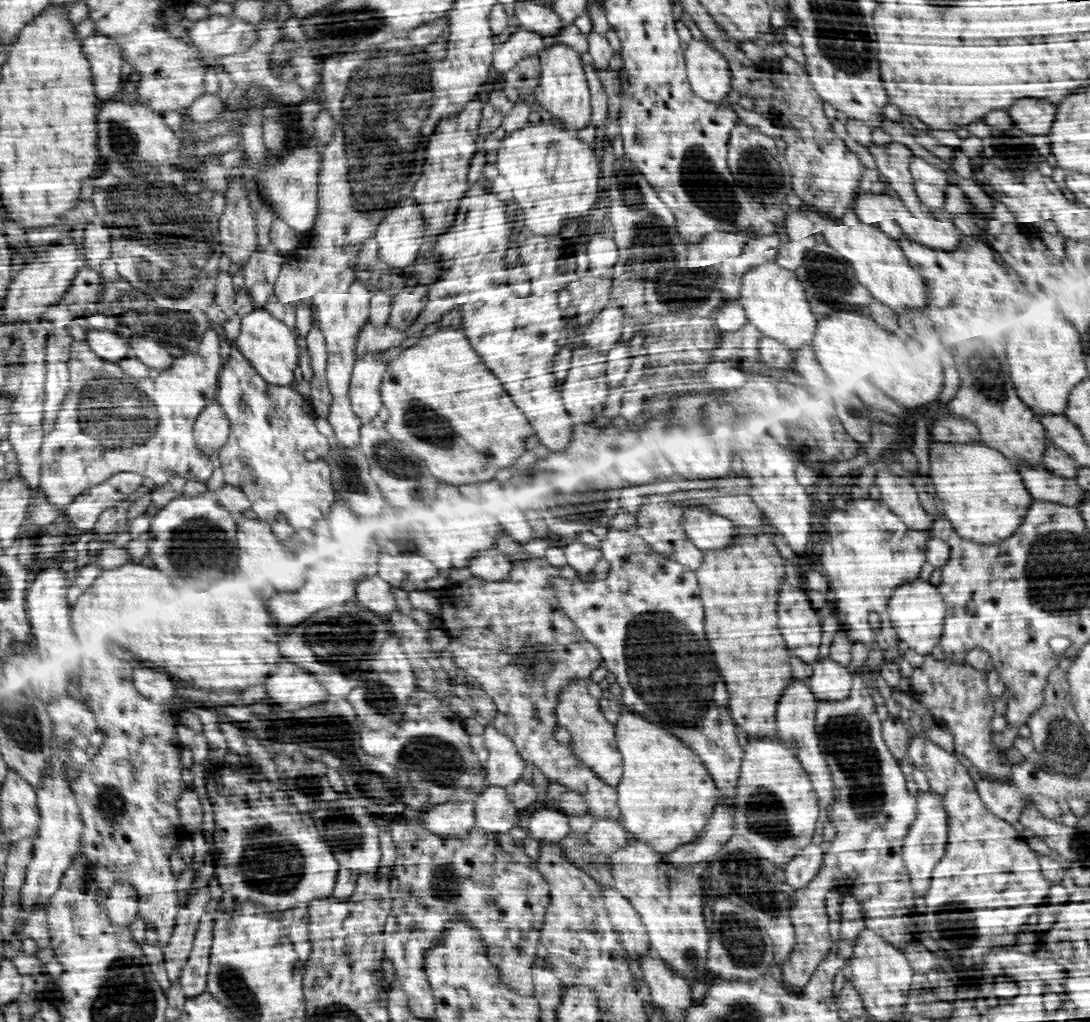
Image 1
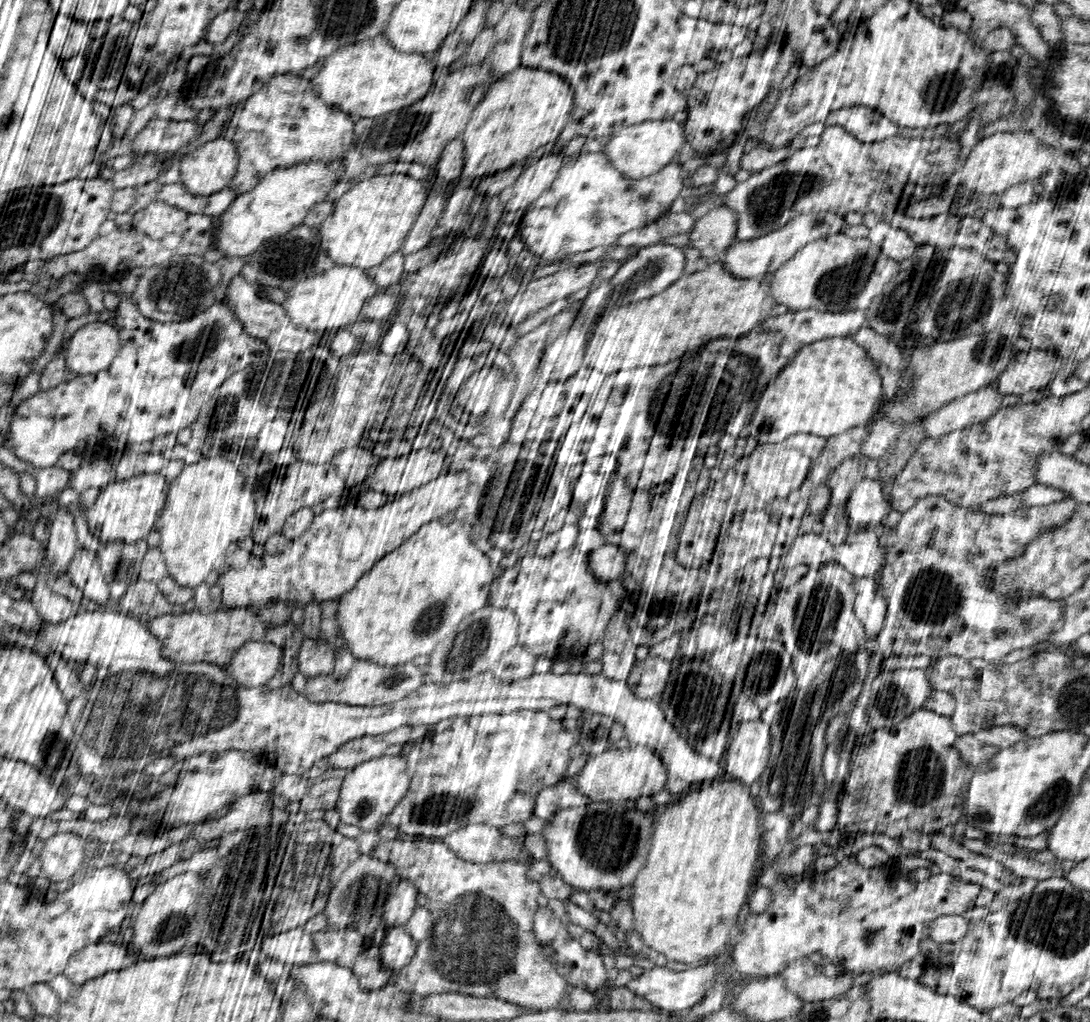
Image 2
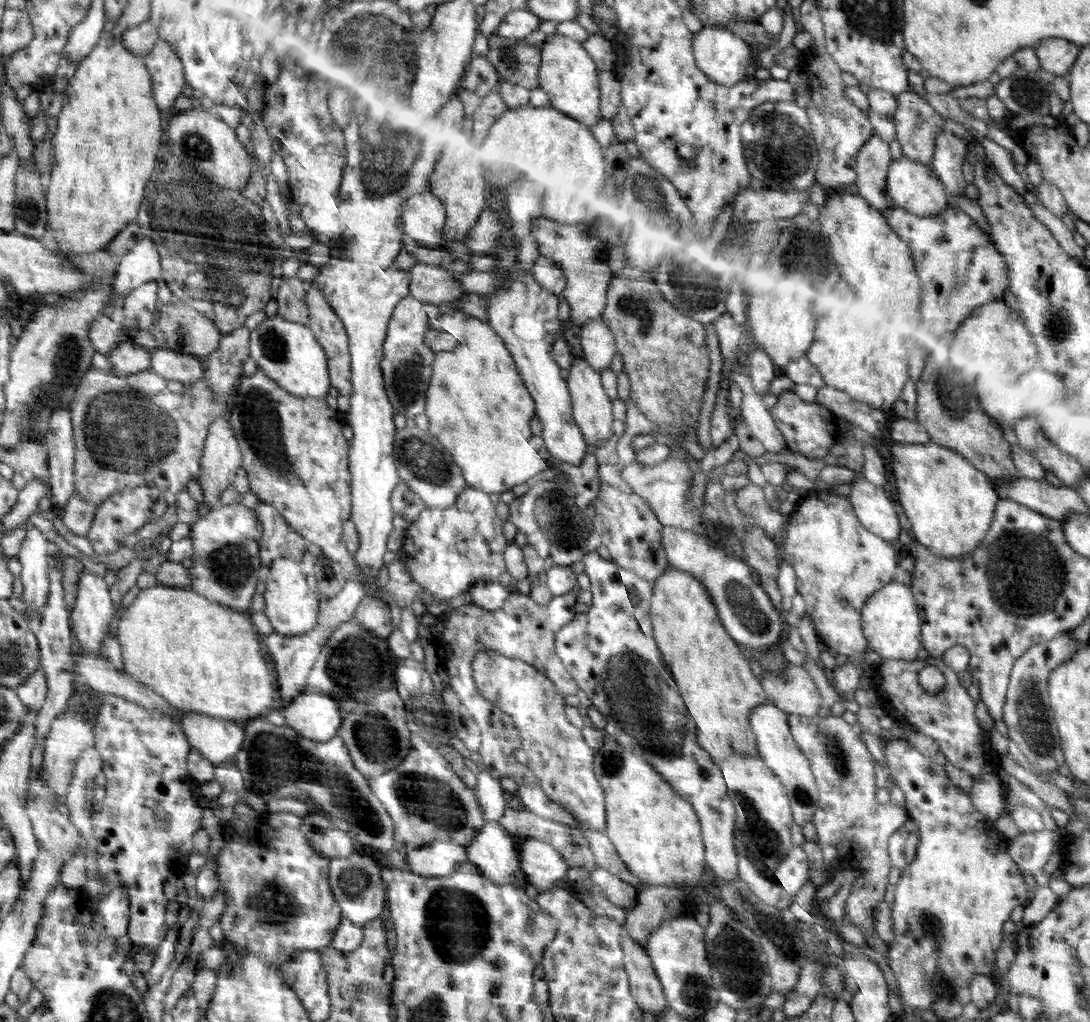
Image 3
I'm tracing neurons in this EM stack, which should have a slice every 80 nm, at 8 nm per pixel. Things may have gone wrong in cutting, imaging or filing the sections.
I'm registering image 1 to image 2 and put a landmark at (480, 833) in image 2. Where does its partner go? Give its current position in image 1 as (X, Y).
(217, 438)

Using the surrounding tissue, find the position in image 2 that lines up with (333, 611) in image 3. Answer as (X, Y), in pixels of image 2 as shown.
(644, 723)

